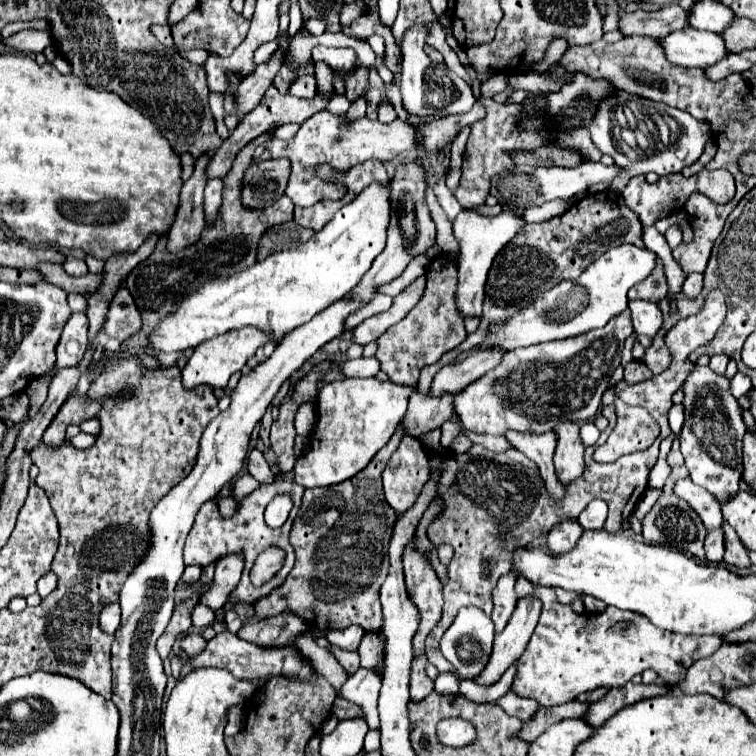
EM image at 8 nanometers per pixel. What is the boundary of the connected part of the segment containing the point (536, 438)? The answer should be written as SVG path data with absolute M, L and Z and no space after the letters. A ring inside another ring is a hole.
M507 431L505 437L515 449L519 449L531 461L537 463L547 491L551 495L555 495L557 499L563 499L563 483L559 483L559 479L555 477L555 471L553 471L553 453L555 453L555 443L557 443L555 433L553 431L549 431L549 433Z

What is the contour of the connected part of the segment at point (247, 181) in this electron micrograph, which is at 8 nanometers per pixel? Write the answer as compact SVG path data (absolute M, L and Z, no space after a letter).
M287 159L277 161L259 161L251 165L251 171L245 171L241 203L247 209L265 209L271 207L287 187L289 163Z

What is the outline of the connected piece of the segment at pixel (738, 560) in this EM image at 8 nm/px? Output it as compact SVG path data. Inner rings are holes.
M723 523L723 531L725 531L725 563L731 563L735 567L741 567L741 569L747 569L751 567L751 561L749 561L749 555L747 555L747 549L743 547L743 543L739 541L737 533L727 527L727 523Z

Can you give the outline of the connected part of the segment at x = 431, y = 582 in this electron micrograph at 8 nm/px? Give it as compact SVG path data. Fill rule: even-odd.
M409 543L407 551L403 553L403 567L405 567L407 595L413 601L413 605L419 609L419 615L421 615L421 623L419 623L419 629L413 639L413 655L421 657L425 637L441 619L443 585L437 579L431 565L425 561L425 557L413 549L413 543Z

